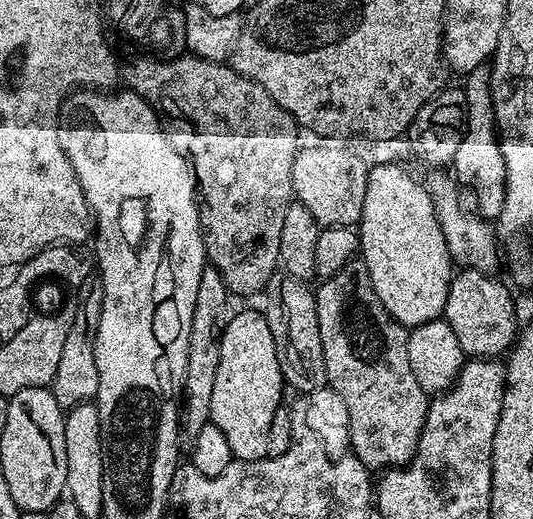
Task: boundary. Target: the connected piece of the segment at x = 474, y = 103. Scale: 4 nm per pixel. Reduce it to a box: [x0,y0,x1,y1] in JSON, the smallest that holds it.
[452,66,506,220]

